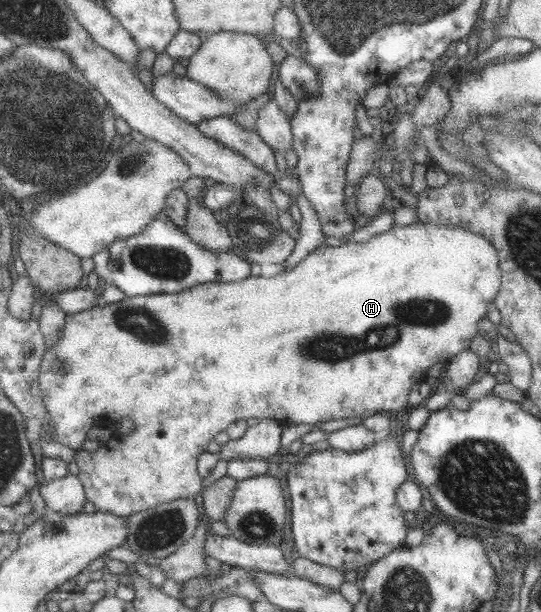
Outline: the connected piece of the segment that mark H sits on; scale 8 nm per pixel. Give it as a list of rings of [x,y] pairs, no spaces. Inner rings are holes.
[[[416,222],[404,226],[391,226],[391,229],[388,229],[384,232],[379,232],[369,238],[365,243],[355,243],[349,241],[349,243],[343,244],[339,247],[331,247],[323,245],[311,255],[307,256],[297,267],[287,270],[287,272],[280,272],[275,276],[265,278],[261,275],[259,276],[249,276],[243,281],[239,282],[209,282],[208,284],[199,284],[192,289],[184,290],[183,292],[169,293],[169,294],[157,294],[157,295],[138,295],[135,297],[125,297],[123,300],[120,300],[115,303],[105,304],[97,307],[92,307],[91,309],[86,309],[85,311],[80,311],[79,313],[68,314],[67,316],[67,327],[63,330],[62,335],[59,337],[56,345],[48,348],[45,352],[45,357],[43,358],[41,375],[40,375],[40,385],[42,389],[42,394],[44,401],[46,403],[48,413],[53,417],[55,425],[57,425],[57,438],[59,442],[69,448],[76,450],[75,453],[75,463],[79,469],[78,476],[81,478],[83,485],[85,486],[86,496],[88,501],[91,501],[95,505],[96,510],[101,510],[104,512],[111,512],[117,514],[118,516],[125,516],[129,518],[135,513],[140,511],[145,511],[146,509],[151,509],[152,507],[157,507],[161,503],[169,503],[169,501],[175,501],[177,499],[200,499],[203,491],[206,488],[207,480],[198,472],[198,463],[200,460],[200,455],[203,452],[207,451],[207,445],[209,441],[213,441],[221,431],[226,431],[226,429],[237,423],[237,421],[251,419],[251,417],[256,417],[259,420],[272,419],[272,420],[281,420],[282,422],[289,424],[300,424],[307,423],[307,425],[319,425],[321,423],[327,423],[327,421],[336,421],[339,419],[349,419],[349,417],[359,417],[364,418],[371,416],[374,413],[389,413],[391,411],[399,411],[402,408],[408,408],[407,404],[407,395],[410,392],[411,385],[415,383],[420,383],[421,381],[426,381],[427,369],[435,363],[442,363],[450,360],[452,357],[455,357],[457,353],[469,348],[471,339],[476,335],[476,330],[478,329],[477,321],[480,322],[481,318],[485,318],[487,313],[487,303],[493,301],[493,297],[497,295],[499,291],[499,285],[501,285],[501,270],[499,270],[499,263],[497,263],[497,252],[495,248],[491,246],[489,241],[485,240],[483,236],[477,235],[475,233],[469,232],[461,226],[442,226],[437,224],[431,224],[429,222]],[[121,417],[127,417],[127,419],[132,419],[134,422],[134,429],[131,433],[122,434],[120,439],[115,439],[115,447],[111,447],[109,443],[103,445],[99,451],[85,451],[80,450],[80,447],[83,447],[83,443],[87,441],[87,431],[93,429],[96,425],[103,425],[107,421],[103,421],[103,418],[109,418],[109,421],[121,421]]]

